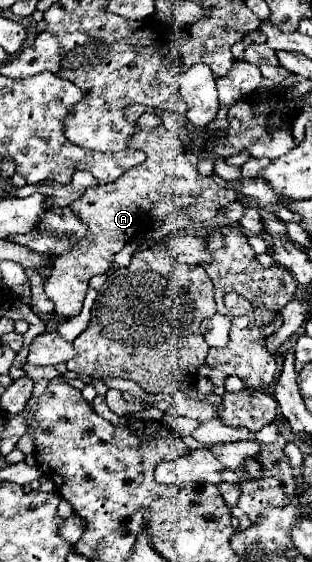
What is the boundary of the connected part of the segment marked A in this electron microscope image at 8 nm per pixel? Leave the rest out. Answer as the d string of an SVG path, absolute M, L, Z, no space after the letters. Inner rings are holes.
M164 126L150 128L136 132L128 146L135 150L142 150L146 154L146 162L128 170L118 182L104 184L104 186L92 186L84 196L72 202L74 214L86 224L88 236L74 244L70 252L62 254L54 262L52 276L46 280L46 294L56 304L56 312L62 316L78 316L84 304L84 296L88 292L90 278L96 274L102 274L112 264L112 256L124 248L124 244L136 240L140 234L152 230L152 206L164 198L164 196L184 196L190 194L194 200L188 208L180 208L184 214L190 216L192 222L204 224L212 220L220 210L226 208L226 204L234 202L238 198L236 190L220 188L216 182L208 176L202 176L194 164L190 164L184 158L184 146L182 142L170 134Z

